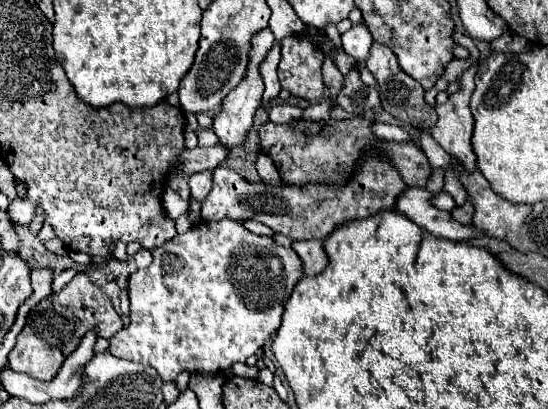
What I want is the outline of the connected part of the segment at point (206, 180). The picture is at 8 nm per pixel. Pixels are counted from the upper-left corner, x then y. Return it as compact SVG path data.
M211 170L195 172L191 176L189 184L191 184L191 196L195 196L197 200L203 200L207 196L207 192L213 188L213 172Z

